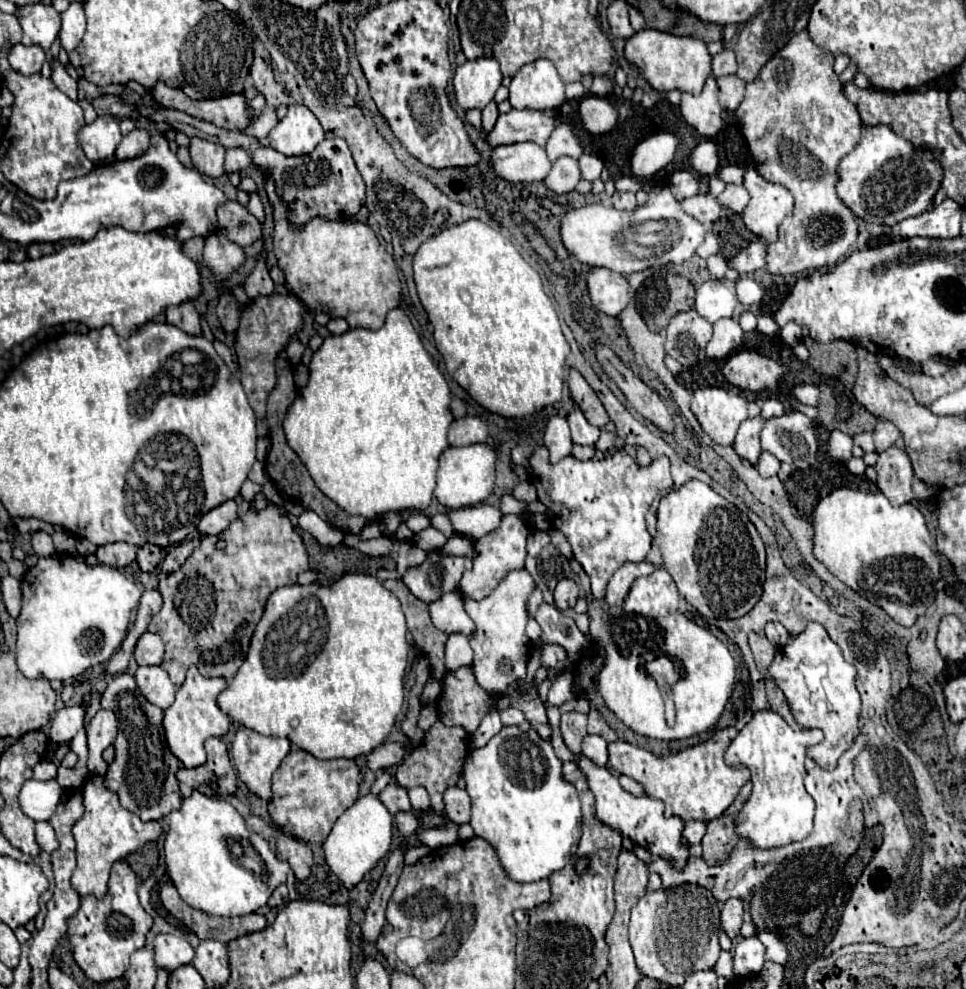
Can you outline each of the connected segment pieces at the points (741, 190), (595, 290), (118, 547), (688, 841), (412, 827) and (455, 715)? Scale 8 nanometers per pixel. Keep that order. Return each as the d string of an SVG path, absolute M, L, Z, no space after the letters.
M728 184L726 190L718 196L718 202L720 202L724 208L736 212L736 214L742 214L742 210L744 210L746 204L748 204L748 200L750 200L748 190L746 190L744 186L736 186L736 184Z
M594 266L586 276L586 286L594 308L608 316L618 316L628 304L628 286L622 274Z
M114 542L114 544L100 546L96 552L96 558L102 564L114 566L114 568L124 568L136 560L136 552L138 552L138 546L132 546L126 542Z
M698 820L684 822L684 830L682 830L682 842L684 842L686 846L700 844L700 840L702 840L704 832L706 832L706 824L704 824L704 822L698 822Z
M398 812L398 814L396 814L396 824L398 824L398 830L400 830L402 838L408 838L410 834L416 832L416 828L418 828L418 818L416 818L414 814Z
M472 666L458 668L454 672L448 672L442 682L442 694L438 700L438 718L446 726L462 726L468 734L474 734L476 728L480 726L482 718L492 710L488 700L490 700L490 694L476 682Z

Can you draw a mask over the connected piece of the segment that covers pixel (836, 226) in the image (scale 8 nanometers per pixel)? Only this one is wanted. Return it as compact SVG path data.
M802 30L796 34L774 58L762 68L758 78L746 84L746 96L736 110L742 122L742 132L748 148L756 160L758 172L774 184L786 186L794 196L794 210L788 214L778 230L778 240L766 244L766 270L778 276L792 276L804 270L832 266L840 262L854 246L858 224L854 214L842 206L836 194L836 166L858 144L862 122L856 106L842 94L842 84L832 70L834 56L824 54Z

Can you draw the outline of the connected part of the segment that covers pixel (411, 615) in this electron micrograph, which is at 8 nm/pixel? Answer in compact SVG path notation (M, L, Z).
M386 580L384 586L400 600L402 610L406 614L406 622L408 622L408 630L412 632L416 646L428 654L430 664L432 664L432 678L434 680L442 680L446 674L446 666L444 666L444 644L448 640L448 636L438 630L428 614L428 604L418 600L416 596L412 596L412 592L408 590L408 586L402 580Z

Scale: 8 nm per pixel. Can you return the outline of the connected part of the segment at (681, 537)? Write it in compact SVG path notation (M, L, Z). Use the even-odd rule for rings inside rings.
M700 480L668 492L658 506L656 544L678 592L706 618L740 618L762 596L766 550L744 512Z

